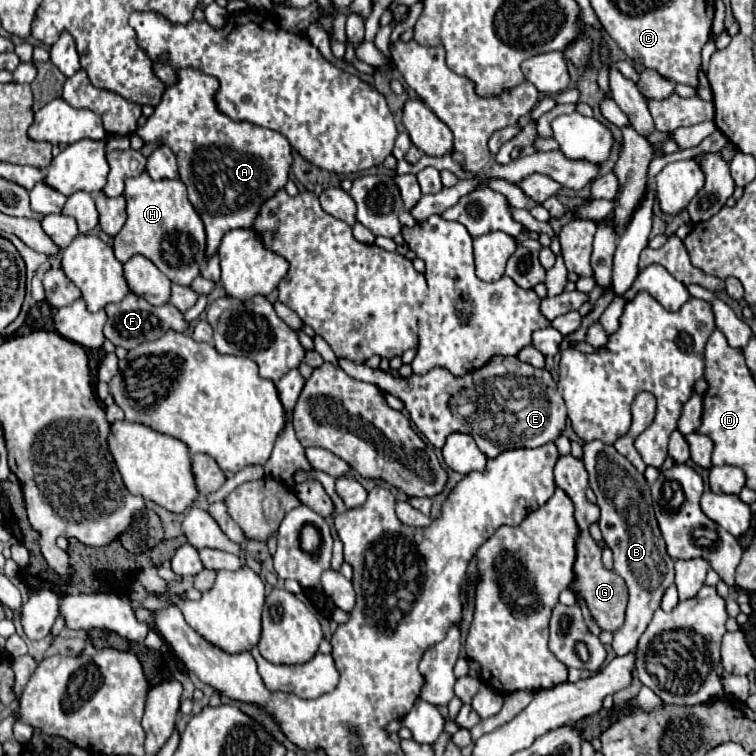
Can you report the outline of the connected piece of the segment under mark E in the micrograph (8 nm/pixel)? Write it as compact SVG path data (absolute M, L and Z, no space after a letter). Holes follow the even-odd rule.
M339 357L339 367L349 377L373 383L381 391L399 397L405 403L411 421L435 447L443 447L447 435L461 431L469 433L487 457L497 457L507 449L541 447L559 437L565 429L567 409L557 391L557 381L545 367L535 369L517 357L493 357L487 365L465 377L455 377L447 369L431 369L425 375L413 373L409 377L399 377L391 371L371 369L367 363L355 363L345 357ZM479 385L493 387L481 389Z

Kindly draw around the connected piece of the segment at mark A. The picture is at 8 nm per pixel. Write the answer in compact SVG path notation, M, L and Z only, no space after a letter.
M181 69L177 85L165 89L161 103L137 135L145 141L141 153L149 157L153 149L167 145L179 163L179 179L189 191L189 201L205 223L207 255L213 255L223 235L237 227L251 227L261 213L261 205L281 191L289 181L293 147L281 133L249 125L249 121L229 121L213 101L217 79L199 69Z

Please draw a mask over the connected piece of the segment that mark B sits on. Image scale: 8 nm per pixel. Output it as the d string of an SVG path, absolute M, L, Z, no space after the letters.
M603 441L583 443L583 463L589 473L589 487L597 495L597 505L601 509L599 527L603 539L613 551L615 571L625 579L629 587L625 625L613 633L615 653L625 655L633 651L645 627L649 625L655 609L661 603L663 591L673 585L673 561L665 549L665 541L657 527L645 477L623 455L619 455L613 445L605 445Z

